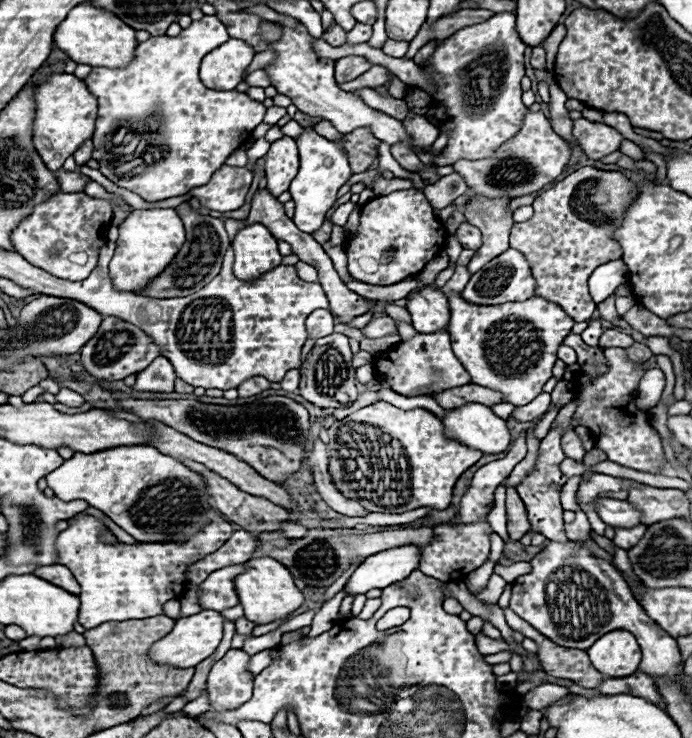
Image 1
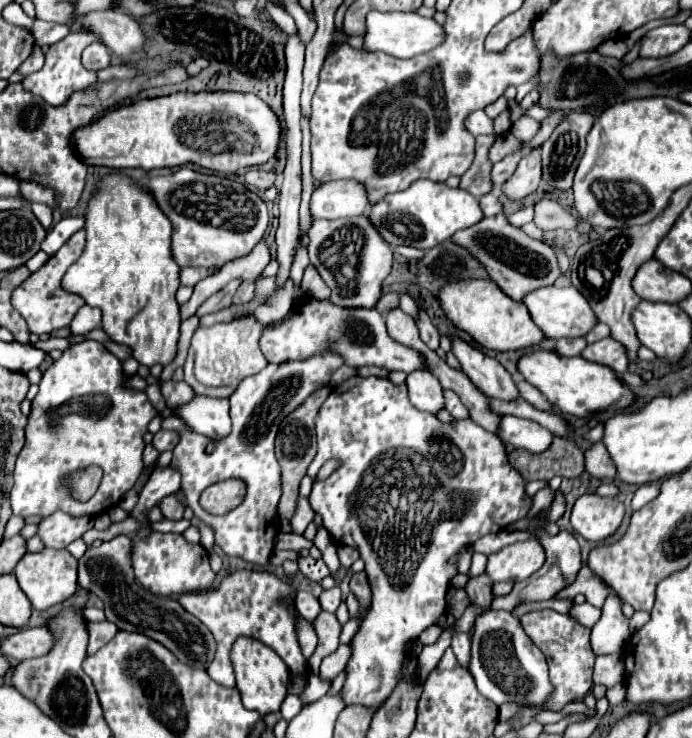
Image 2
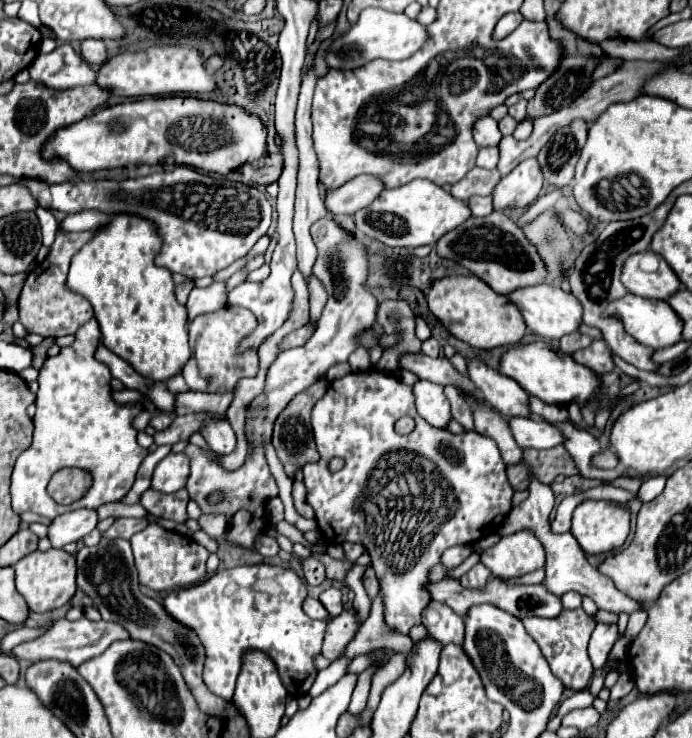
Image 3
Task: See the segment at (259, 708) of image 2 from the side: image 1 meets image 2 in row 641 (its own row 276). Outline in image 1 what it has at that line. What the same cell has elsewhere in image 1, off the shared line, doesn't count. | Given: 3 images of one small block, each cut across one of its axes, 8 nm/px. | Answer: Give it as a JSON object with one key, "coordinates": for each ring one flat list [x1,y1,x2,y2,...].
{"coordinates":[[260,222,240,228,232,240,232,248,236,254,234,274,244,280,258,278,264,270,282,264,276,238]]}

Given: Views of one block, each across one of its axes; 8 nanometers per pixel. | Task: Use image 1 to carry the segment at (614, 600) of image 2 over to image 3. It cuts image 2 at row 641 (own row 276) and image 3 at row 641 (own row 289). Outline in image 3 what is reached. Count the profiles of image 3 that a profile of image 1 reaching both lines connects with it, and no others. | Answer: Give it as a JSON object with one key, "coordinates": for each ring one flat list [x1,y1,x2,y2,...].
{"coordinates":[[604,622,596,624,590,638,590,646,588,646,588,654,594,668,600,668,608,660,608,654,618,638,620,638,618,624,604,624]]}

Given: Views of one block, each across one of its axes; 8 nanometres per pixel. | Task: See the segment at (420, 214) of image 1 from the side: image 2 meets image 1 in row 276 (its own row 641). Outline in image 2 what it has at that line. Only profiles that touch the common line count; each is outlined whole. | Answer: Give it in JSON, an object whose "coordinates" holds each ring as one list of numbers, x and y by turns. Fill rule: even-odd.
{"coordinates":[[352,376,348,380,344,380,342,384,334,386,330,396,324,400,324,404,320,406,318,414,316,414,316,436,318,436,318,454,316,458,312,460,310,468,308,468,308,476,314,480,312,482,312,492,310,492,310,506,316,514,320,514,322,518,322,524,324,528,330,532,330,536,334,538,334,542,338,544,346,544,346,546,352,546,360,552,360,558,364,560,366,564,366,572,368,572,368,578,370,578,370,586,372,586,372,606,368,608,362,624,360,624,360,630,358,634,354,636,352,640,352,658,346,666,348,670,348,676,346,676,346,684,342,688,342,696,344,696,344,702,346,704,362,704,362,706,374,706,378,708,388,696,390,692,394,690,394,686,400,682,400,670,402,670,402,660,406,658,406,650,404,650,404,644,410,642,410,640,416,640,420,636,422,630,426,630,428,626,432,626,444,612,446,612,446,592,450,588,450,578,456,574,456,566,454,564,448,564,448,560,464,546,470,546,474,544,478,538,490,534,490,532,500,532,504,530,508,524,524,518,530,510,530,504,532,504,532,498,526,496,524,492,524,478,520,474,516,474,516,470,512,470,510,462,508,462,508,454,504,450,504,444,502,440,492,434,492,432,486,432,484,428,480,428,476,422,472,422,470,418,468,420,454,420,452,424,442,424,436,416,432,414,426,414,426,412,420,412,416,410,410,402,408,402,408,392,406,392,406,384,392,384,388,378,378,378,378,376,368,376,368,378,360,378,360,376],[330,458,338,458,342,464,340,468,328,476,326,480,316,480,316,474,320,470,320,466,330,460],[416,462,426,462,428,468,430,468,430,476,436,478,436,486,434,488,404,488,406,484,410,486,410,482,392,482,392,468,394,470,400,470,400,468,416,468,418,464]]}

